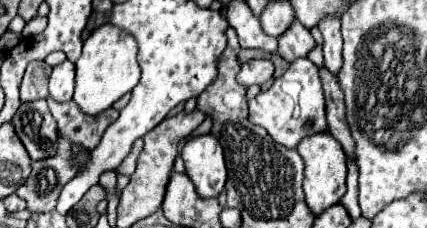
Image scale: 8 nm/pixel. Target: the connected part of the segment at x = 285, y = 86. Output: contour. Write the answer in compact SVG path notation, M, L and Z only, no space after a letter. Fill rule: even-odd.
M296 59L290 63L288 71L272 83L270 89L260 91L250 99L250 121L264 127L274 141L294 149L304 137L322 133L328 129L324 113L324 93L318 69L310 59Z

